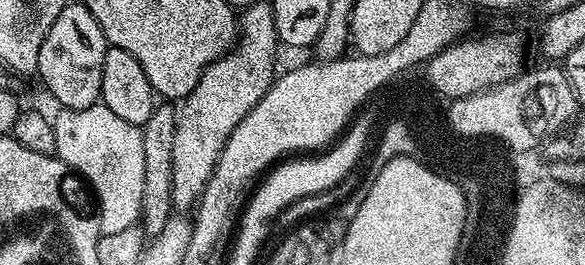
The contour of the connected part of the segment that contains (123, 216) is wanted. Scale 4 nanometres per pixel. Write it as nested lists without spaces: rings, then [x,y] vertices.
[[[102,102],[87,109],[63,108],[54,113],[53,123],[57,134],[57,155],[66,162],[68,169],[80,172],[91,183],[95,196],[99,199],[99,226],[102,235],[118,234],[121,230],[136,227],[141,220],[141,194],[145,190],[145,150],[141,146],[143,133],[140,125],[125,122],[118,114],[113,114],[109,106]]]

